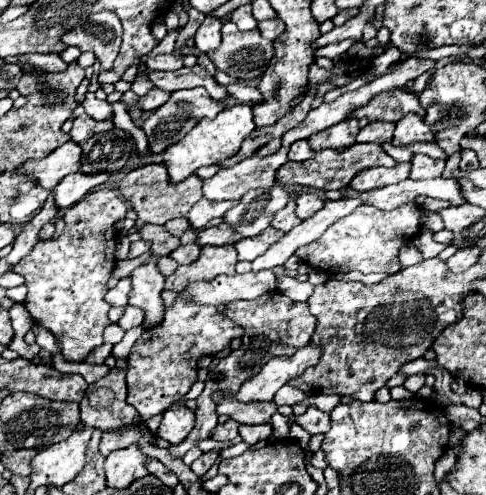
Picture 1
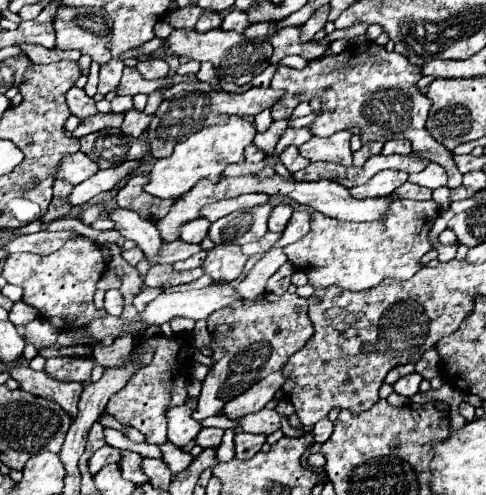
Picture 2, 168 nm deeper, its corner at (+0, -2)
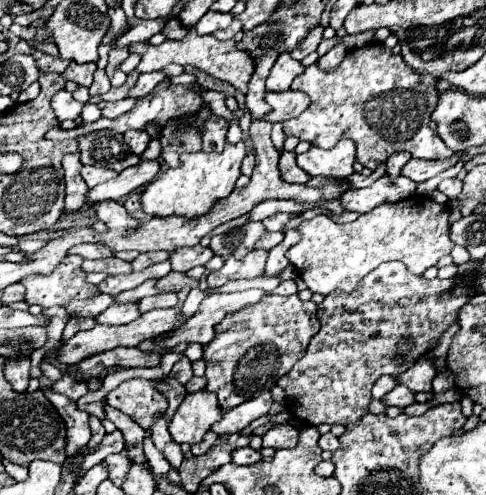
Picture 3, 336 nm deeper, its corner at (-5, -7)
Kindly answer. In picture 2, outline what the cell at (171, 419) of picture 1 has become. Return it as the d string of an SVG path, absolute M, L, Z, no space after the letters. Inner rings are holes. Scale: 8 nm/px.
M189 398L185 404L167 410L167 424L169 424L167 438L171 444L183 448L191 440L195 440L195 436L203 428L201 422L193 420L193 416L191 416L195 406L197 406L197 398Z

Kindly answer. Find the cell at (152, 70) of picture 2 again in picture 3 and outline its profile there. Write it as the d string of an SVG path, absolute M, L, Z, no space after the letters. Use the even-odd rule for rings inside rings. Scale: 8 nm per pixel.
M152 71L152 73L142 73L138 83L134 85L134 89L130 91L128 97L146 97L154 91L154 87L158 87L162 81L166 79L164 71Z

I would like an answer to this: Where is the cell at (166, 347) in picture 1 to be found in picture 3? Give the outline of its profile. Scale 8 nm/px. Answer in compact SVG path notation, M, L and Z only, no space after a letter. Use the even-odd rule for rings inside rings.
M130 379L126 383L120 383L114 391L108 393L108 399L106 403L126 415L130 415L144 431L150 433L154 445L164 453L164 457L170 461L172 467L180 467L182 463L182 451L180 451L180 445L172 441L170 433L168 433L168 419L166 419L166 409L168 409L168 399L148 381L148 379ZM160 415L160 417L158 417Z

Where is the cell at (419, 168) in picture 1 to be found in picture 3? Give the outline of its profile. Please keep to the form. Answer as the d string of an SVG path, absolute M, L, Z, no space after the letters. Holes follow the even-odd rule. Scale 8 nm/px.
M444 179L444 181L438 185L438 191L442 191L448 199L458 197L460 191L462 191L462 181L460 181L460 179Z

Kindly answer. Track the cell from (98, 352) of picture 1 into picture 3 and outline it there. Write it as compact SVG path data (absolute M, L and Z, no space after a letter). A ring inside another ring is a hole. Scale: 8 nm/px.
M62 371L62 377L52 385L54 391L60 391L62 395L68 395L70 399L80 399L82 395L88 393L88 383L74 379L68 371Z

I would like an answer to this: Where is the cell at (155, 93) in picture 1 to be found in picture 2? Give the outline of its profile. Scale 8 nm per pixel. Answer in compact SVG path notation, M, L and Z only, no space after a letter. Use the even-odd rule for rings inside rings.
M127 110L125 112L125 120L123 120L123 134L129 134L133 138L139 138L147 126L151 124L151 116L147 116L145 112L137 112L137 110Z

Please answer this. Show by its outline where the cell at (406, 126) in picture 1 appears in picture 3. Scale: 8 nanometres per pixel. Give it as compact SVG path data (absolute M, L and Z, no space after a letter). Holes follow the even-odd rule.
M396 151L396 153L392 153L392 155L386 159L386 171L388 171L388 175L398 177L402 165L404 165L410 157L412 157L412 155L408 155L408 151Z

